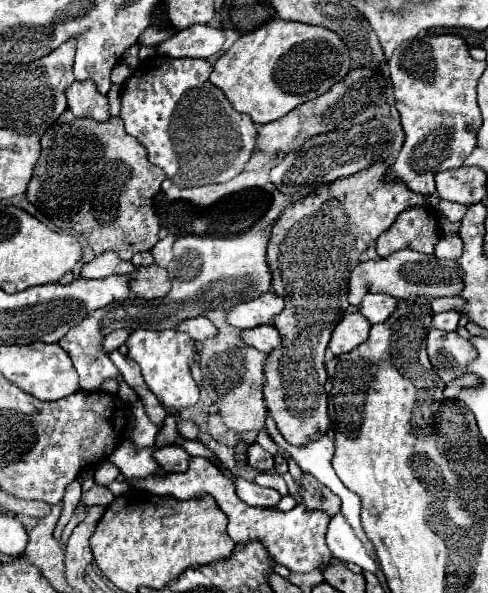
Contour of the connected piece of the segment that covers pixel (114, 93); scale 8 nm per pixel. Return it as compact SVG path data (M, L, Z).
M113 85L107 93L109 97L109 109L111 109L111 115L119 115L119 99L121 99L121 87Z

